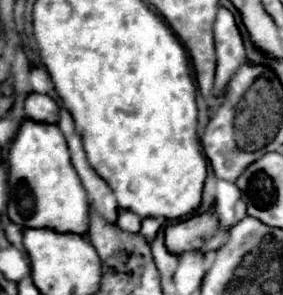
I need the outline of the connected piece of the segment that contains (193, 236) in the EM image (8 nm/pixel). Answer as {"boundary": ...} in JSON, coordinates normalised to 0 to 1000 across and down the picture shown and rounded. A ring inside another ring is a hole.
{"boundary":[[[721,722],[657,749],[636,749],[587,776],[587,837],[601,858],[650,858],[671,844],[721,844],[728,817],[770,790],[756,722]]]}

